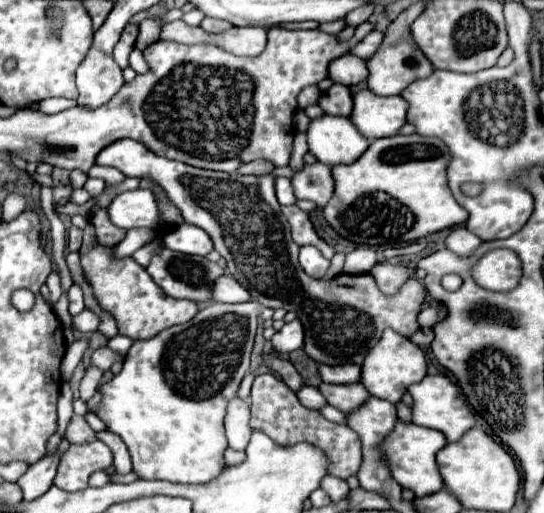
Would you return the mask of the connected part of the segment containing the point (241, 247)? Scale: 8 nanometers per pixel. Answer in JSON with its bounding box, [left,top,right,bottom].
[95,140,425,364]

